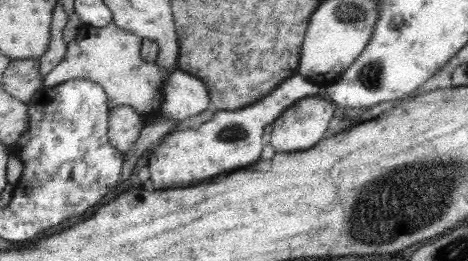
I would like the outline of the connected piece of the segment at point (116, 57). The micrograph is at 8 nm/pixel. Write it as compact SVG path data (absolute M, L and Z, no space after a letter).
M113 22L105 27L81 24L71 34L66 55L44 75L42 85L53 87L65 80L86 79L102 86L110 110L127 106L144 116L158 115L163 101L163 86L172 71L164 72L155 62L148 62L141 56L142 40L142 37L121 29Z

